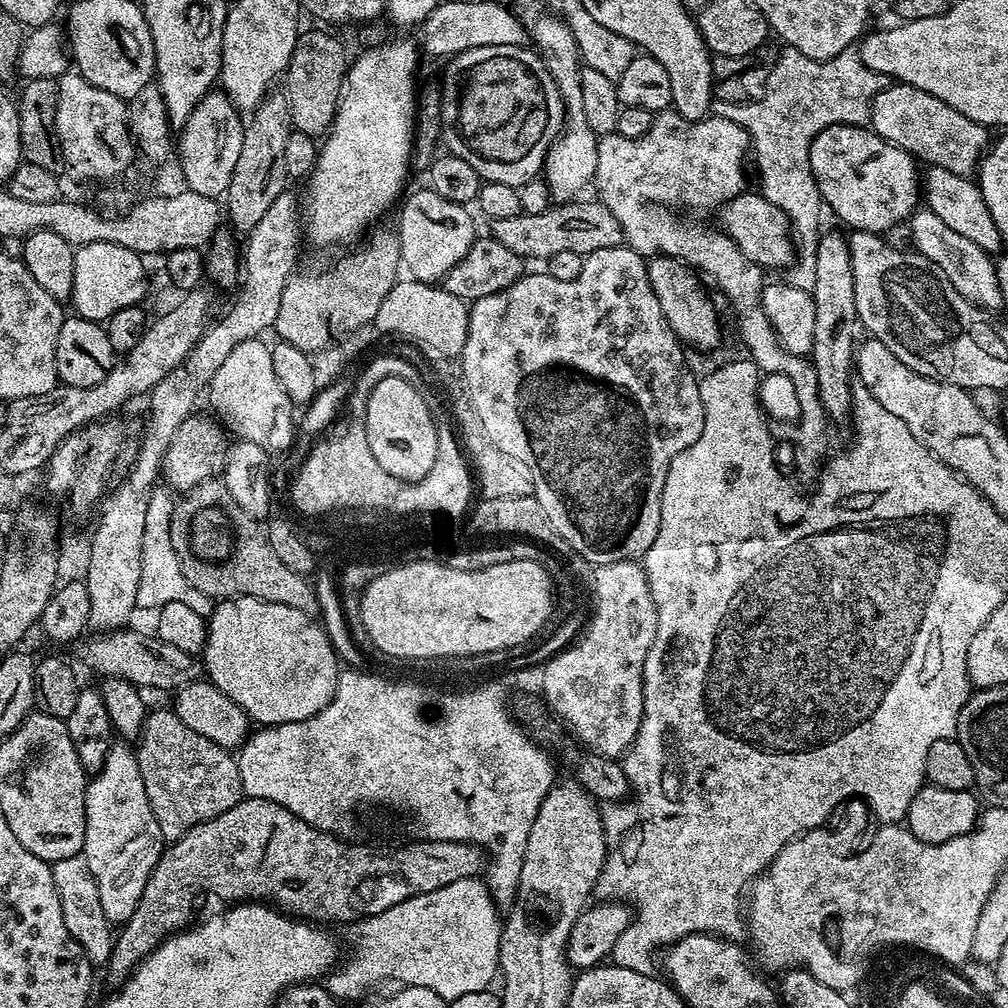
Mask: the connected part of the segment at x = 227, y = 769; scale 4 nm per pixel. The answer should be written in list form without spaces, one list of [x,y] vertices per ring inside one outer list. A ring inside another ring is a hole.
[[[160,708],[157,712],[149,711],[145,715],[144,730],[138,737],[135,753],[142,774],[142,786],[146,786],[146,798],[150,798],[150,810],[154,810],[154,818],[158,818],[158,830],[162,830],[165,841],[182,838],[186,830],[210,818],[218,818],[218,814],[230,810],[230,806],[242,799],[237,757],[229,749],[210,742],[210,738],[202,738],[202,734],[190,730],[190,726],[186,726],[186,722],[182,722],[175,711],[168,709],[167,712]]]

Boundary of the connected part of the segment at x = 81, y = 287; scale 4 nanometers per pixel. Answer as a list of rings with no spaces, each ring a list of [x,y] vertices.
[[[90,242],[86,246],[75,249],[74,286],[70,297],[75,315],[107,322],[110,314],[123,310],[126,306],[134,306],[143,301],[148,292],[148,272],[144,269],[145,257],[134,250],[126,250],[126,246],[118,246],[114,242]]]

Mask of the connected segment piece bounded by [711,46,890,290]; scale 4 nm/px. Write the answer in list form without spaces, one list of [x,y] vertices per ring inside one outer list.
[[[787,46],[781,47],[780,56],[772,67],[768,68],[768,81],[764,87],[764,92],[761,96],[749,99],[747,102],[734,103],[728,101],[720,101],[713,99],[711,115],[721,116],[722,118],[730,118],[730,122],[738,122],[748,132],[748,139],[750,141],[750,152],[754,157],[756,156],[756,168],[760,171],[760,185],[758,185],[758,191],[760,195],[765,196],[770,202],[774,202],[774,206],[778,206],[787,214],[788,220],[792,223],[792,235],[796,242],[796,254],[797,257],[794,263],[791,265],[790,283],[795,288],[803,288],[805,290],[811,290],[814,286],[814,266],[816,265],[816,242],[821,235],[822,227],[820,228],[820,208],[822,212],[822,201],[820,199],[820,191],[818,186],[814,182],[814,174],[810,170],[810,146],[814,142],[814,138],[818,138],[818,134],[822,134],[822,130],[826,130],[830,126],[835,124],[859,124],[861,126],[867,125],[872,118],[872,103],[874,98],[880,92],[881,88],[888,87],[890,83],[889,77],[879,76],[874,70],[870,70],[870,66],[866,66],[866,62],[860,60],[860,53],[856,50],[849,50],[838,54],[834,58],[829,60],[815,60],[814,58],[806,58],[806,54],[802,54],[798,50],[789,48]]]

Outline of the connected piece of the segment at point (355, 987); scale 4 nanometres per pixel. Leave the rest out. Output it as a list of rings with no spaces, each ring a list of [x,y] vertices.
[[[476,877],[474,879],[472,879],[472,878],[458,879],[455,882],[450,882],[449,886],[442,886],[441,889],[432,890],[427,894],[420,894],[420,895],[411,896],[410,898],[406,899],[406,901],[400,902],[396,906],[390,907],[389,910],[384,910],[381,914],[372,915],[370,918],[358,920],[358,921],[355,921],[354,923],[350,924],[349,928],[347,929],[347,932],[349,931],[348,936],[350,938],[350,944],[351,944],[352,948],[350,950],[348,960],[345,962],[344,966],[342,964],[336,971],[329,973],[328,976],[325,977],[324,987],[327,989],[327,991],[329,993],[331,993],[331,995],[333,997],[335,997],[337,999],[337,1001],[344,1002],[344,1000],[358,1000],[364,995],[365,995],[364,997],[367,997],[369,995],[369,993],[367,994],[367,992],[370,991],[372,988],[376,987],[378,984],[382,983],[384,980],[394,980],[394,981],[398,982],[397,984],[402,985],[403,987],[421,987],[422,989],[430,989],[430,990],[432,990],[432,992],[438,994],[439,997],[443,998],[443,1000],[447,1001],[450,1004],[454,998],[460,998],[464,994],[472,994],[472,993],[476,993],[476,992],[485,991],[491,985],[489,983],[492,980],[495,981],[495,978],[497,977],[497,974],[499,971],[500,929],[501,929],[501,927],[502,927],[502,918],[501,918],[499,909],[497,908],[496,904],[493,902],[492,894],[488,889],[487,883],[483,879],[480,879],[479,877]]]

